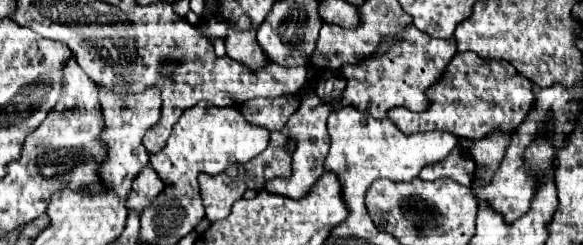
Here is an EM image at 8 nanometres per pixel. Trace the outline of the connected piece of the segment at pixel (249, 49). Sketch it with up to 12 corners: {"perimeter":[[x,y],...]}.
{"perimeter":[[232,24],[226,54],[246,68],[272,64],[258,48],[256,28],[238,32]]}

